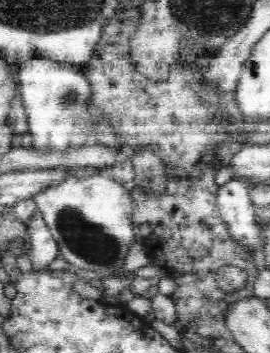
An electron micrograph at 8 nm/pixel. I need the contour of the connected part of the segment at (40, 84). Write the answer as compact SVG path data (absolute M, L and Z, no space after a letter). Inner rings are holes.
M33 56L25 63L17 65L18 89L28 121L26 133L31 135L32 147L39 151L67 151L69 147L85 145L104 145L119 147L119 136L100 121L98 113L86 111L90 97L90 85L81 69L61 60L49 60L43 56ZM103 122L101 127L92 127L92 123Z

